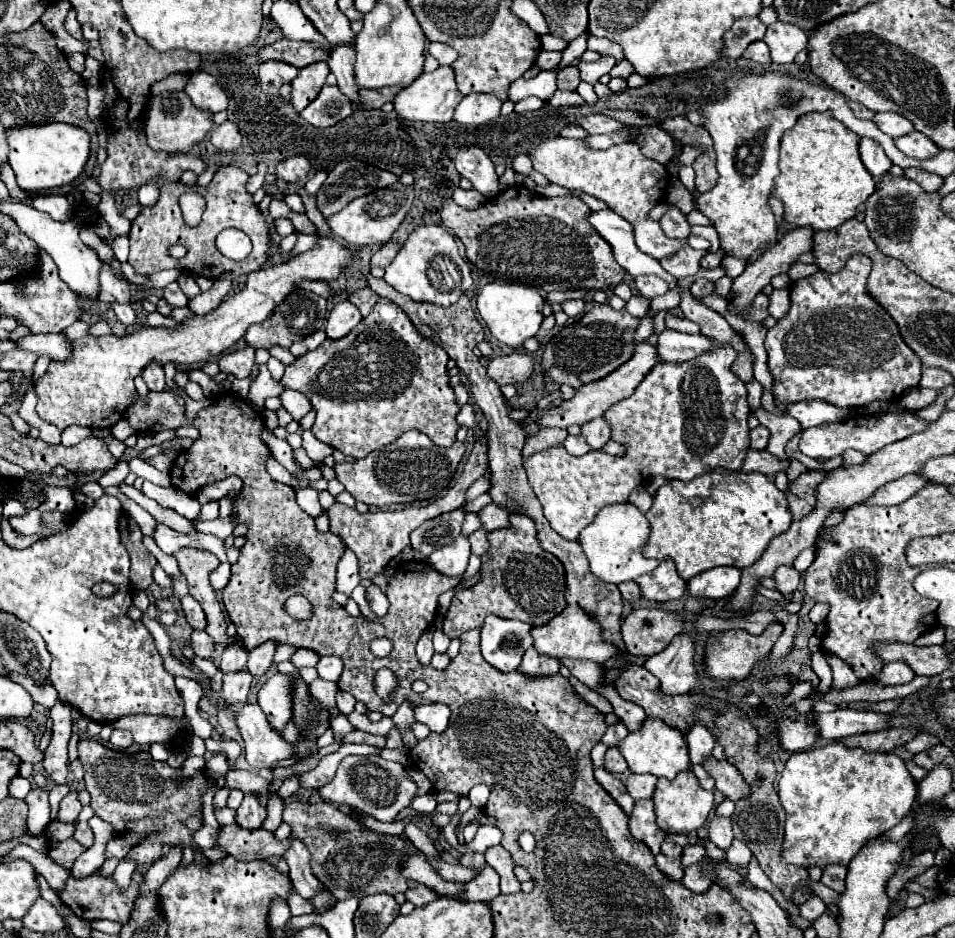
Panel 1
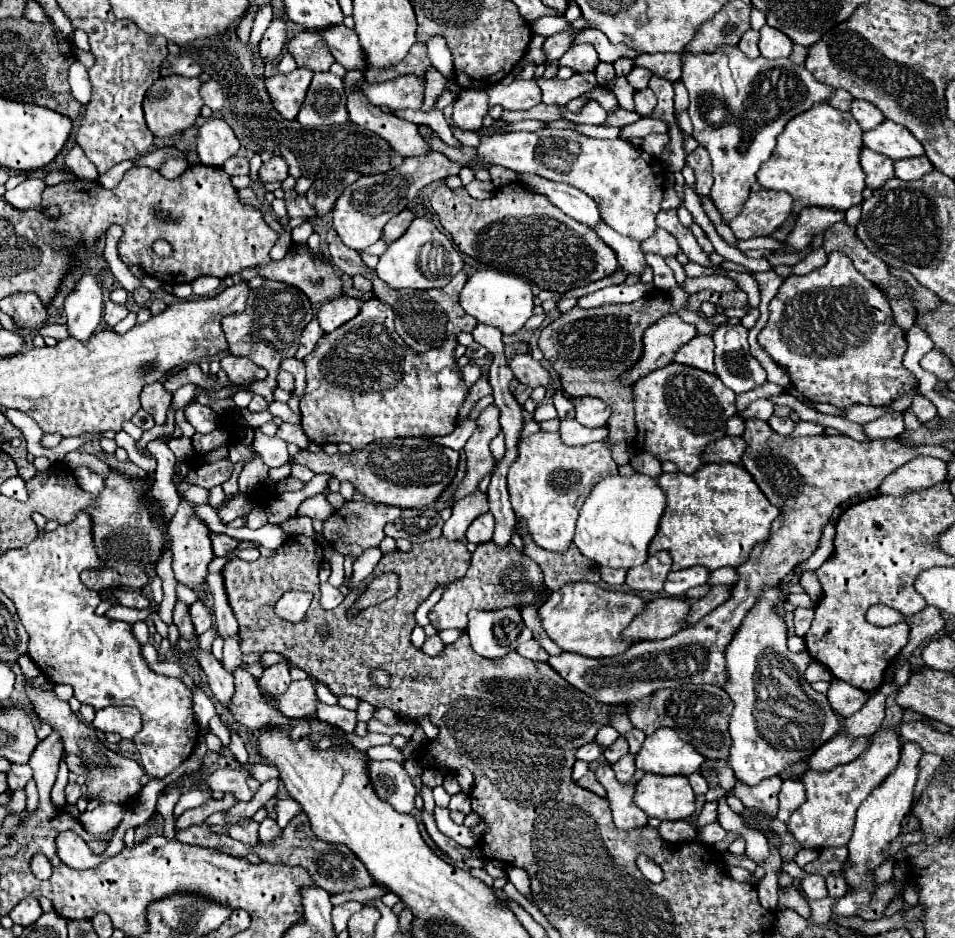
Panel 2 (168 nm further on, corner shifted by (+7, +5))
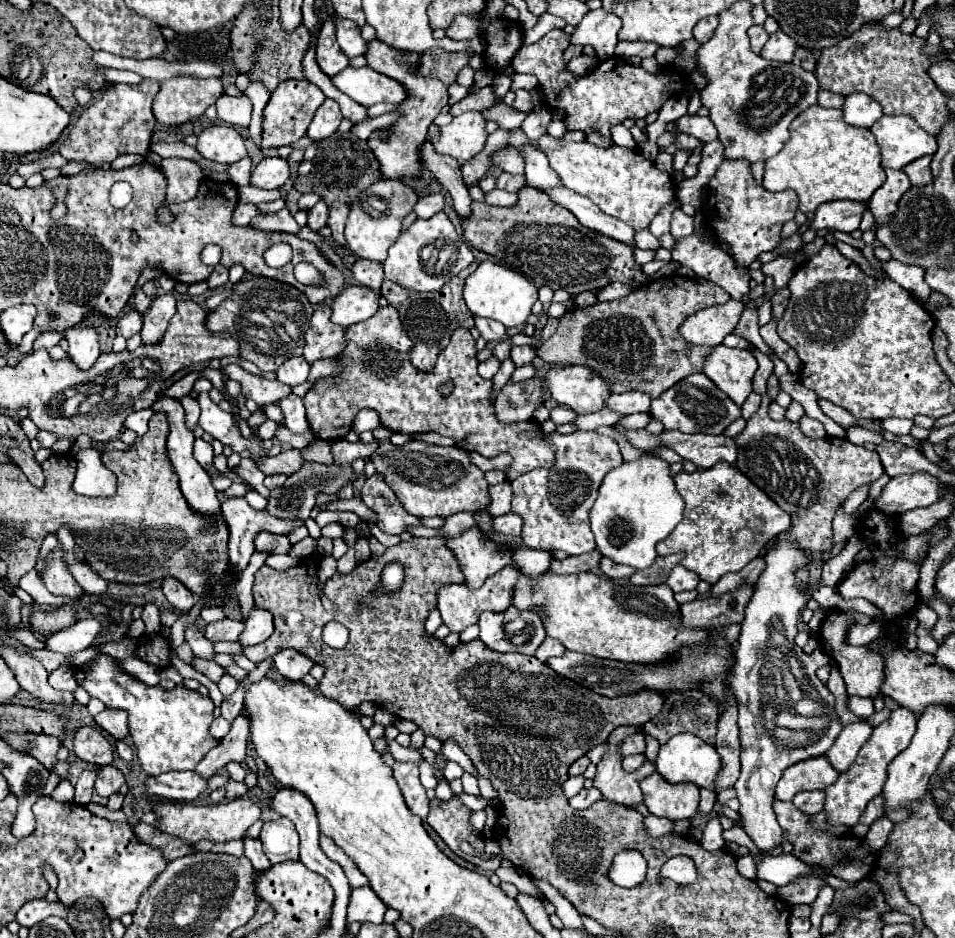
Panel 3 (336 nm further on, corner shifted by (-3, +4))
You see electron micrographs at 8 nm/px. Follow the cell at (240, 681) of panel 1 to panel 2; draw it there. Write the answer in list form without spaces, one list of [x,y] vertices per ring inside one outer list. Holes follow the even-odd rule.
[[[232,636],[228,640],[224,640],[224,656],[222,656],[222,666],[234,674],[234,670],[242,664],[242,652],[238,648],[238,636]]]

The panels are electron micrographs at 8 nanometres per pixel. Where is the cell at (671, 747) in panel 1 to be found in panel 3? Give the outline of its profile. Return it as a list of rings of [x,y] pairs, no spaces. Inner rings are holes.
[[[680,733],[674,735],[666,745],[660,747],[658,759],[656,759],[656,771],[668,781],[668,783],[696,783],[698,787],[706,787],[710,791],[716,789],[716,777],[722,769],[722,759],[716,753],[714,747],[704,743],[702,739],[694,737],[692,733]]]

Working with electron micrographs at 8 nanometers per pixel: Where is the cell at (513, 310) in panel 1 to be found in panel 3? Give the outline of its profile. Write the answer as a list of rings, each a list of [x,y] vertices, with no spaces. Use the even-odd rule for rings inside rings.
[[[486,259],[478,265],[478,269],[466,279],[464,285],[464,301],[468,305],[468,309],[474,315],[480,317],[490,317],[500,321],[504,327],[522,327],[528,317],[530,317],[530,309],[538,299],[538,289],[520,273],[492,261]]]

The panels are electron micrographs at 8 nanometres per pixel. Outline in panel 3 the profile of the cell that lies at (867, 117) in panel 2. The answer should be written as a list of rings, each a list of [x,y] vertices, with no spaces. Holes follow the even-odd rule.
[[[850,93],[844,97],[842,119],[848,125],[856,127],[872,127],[882,117],[882,107],[870,99],[866,93]]]

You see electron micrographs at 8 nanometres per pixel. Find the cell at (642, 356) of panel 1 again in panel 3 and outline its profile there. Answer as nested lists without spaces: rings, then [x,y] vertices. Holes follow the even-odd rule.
[[[726,301],[724,305],[712,305],[700,309],[692,317],[684,321],[680,327],[680,335],[692,345],[720,345],[726,335],[734,331],[738,319],[744,311],[742,301]]]

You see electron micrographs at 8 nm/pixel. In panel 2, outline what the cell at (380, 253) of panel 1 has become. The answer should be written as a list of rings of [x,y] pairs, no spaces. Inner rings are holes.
[[[402,210],[400,214],[396,214],[382,232],[382,242],[386,242],[386,246],[390,246],[394,240],[398,240],[398,236],[402,236],[406,232],[406,228],[410,226],[410,222],[414,220],[414,214],[410,210]]]

